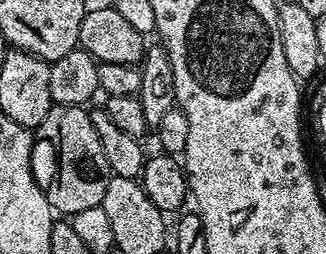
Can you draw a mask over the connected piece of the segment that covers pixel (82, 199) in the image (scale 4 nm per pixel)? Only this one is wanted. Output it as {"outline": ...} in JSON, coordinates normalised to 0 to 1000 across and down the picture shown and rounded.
{"outline":[[[163,413],[117,524],[147,555],[172,555],[172,618],[184,630],[172,650],[172,701],[141,728],[163,827],[184,846],[218,846],[301,815],[325,768],[325,720],[337,720],[347,693],[301,516],[288,516],[279,441],[252,413]]]}

